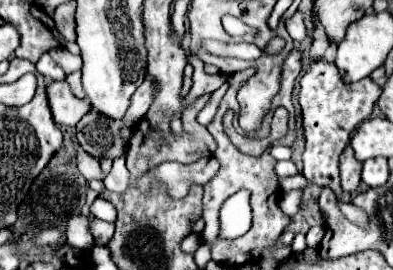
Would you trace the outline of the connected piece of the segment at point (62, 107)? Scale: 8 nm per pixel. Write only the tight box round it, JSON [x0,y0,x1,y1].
[46,82,90,128]

